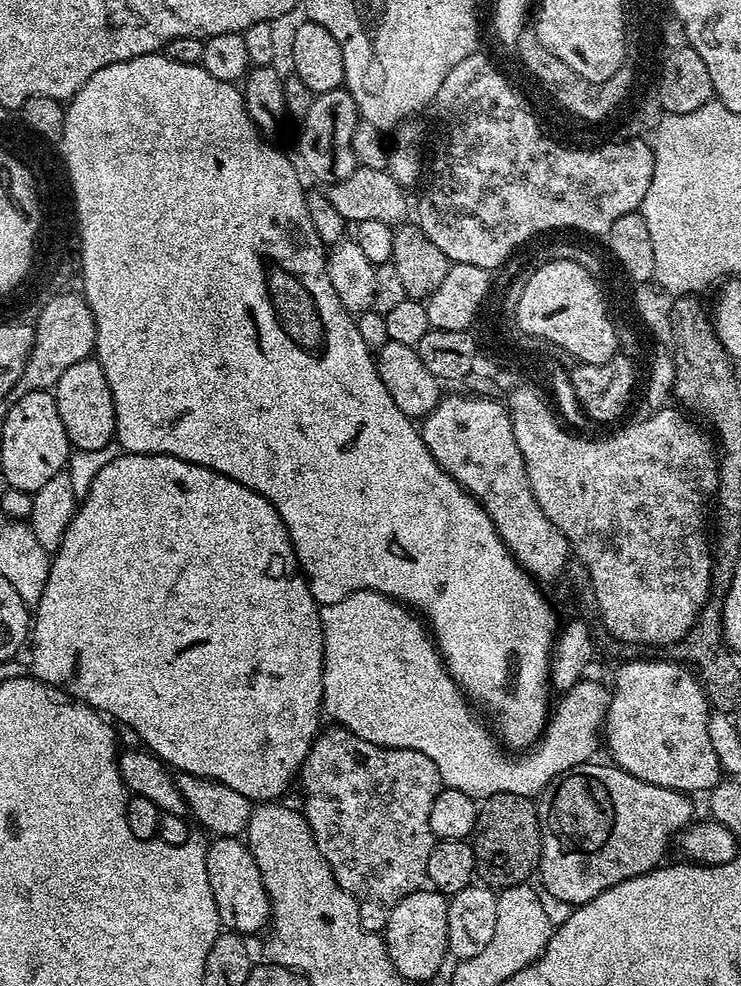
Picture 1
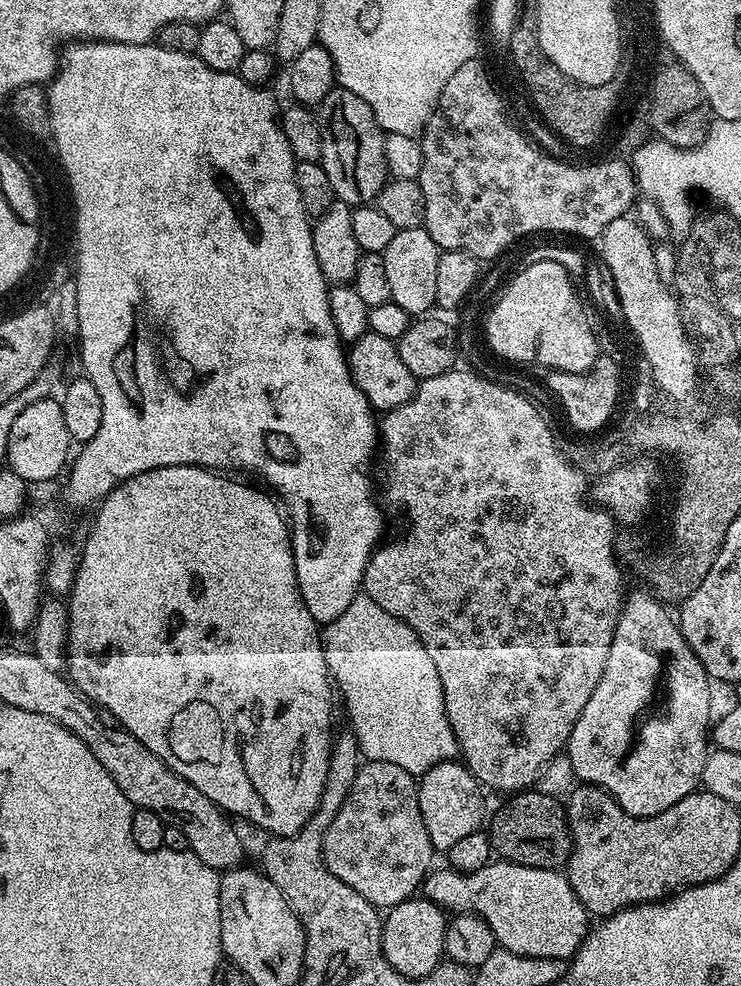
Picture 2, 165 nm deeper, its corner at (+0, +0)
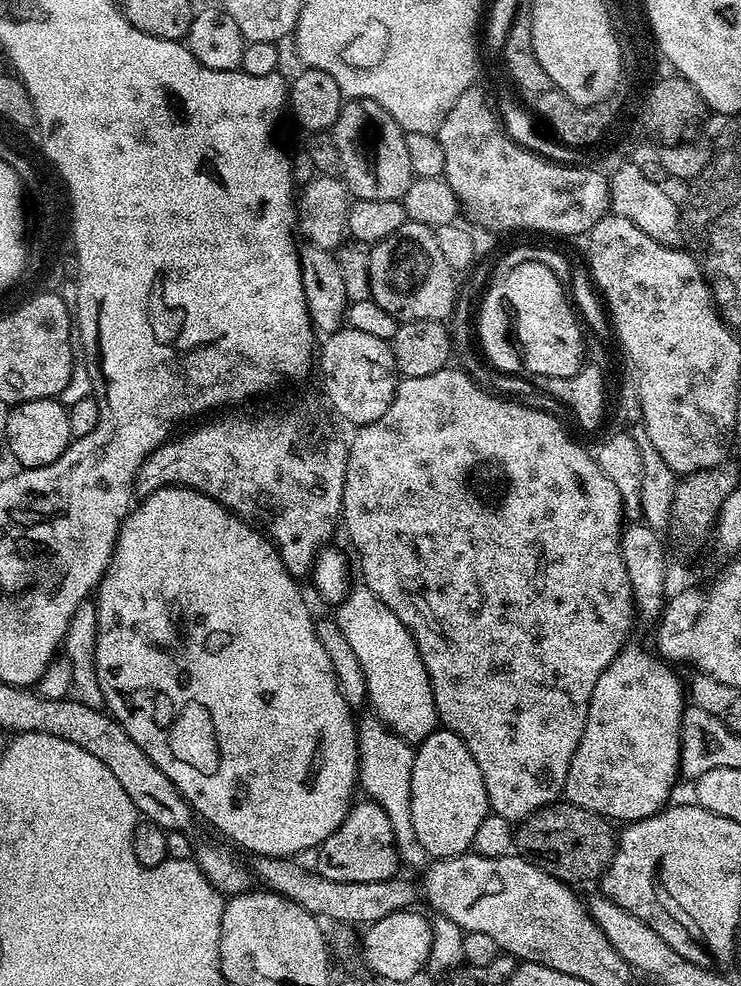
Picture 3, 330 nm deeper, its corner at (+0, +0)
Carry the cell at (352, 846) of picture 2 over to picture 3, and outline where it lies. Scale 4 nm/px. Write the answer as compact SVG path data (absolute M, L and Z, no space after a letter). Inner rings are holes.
M367 798L361 801L361 804L360 801L353 803L342 826L338 826L338 830L330 834L330 838L326 838L326 842L315 853L314 867L322 874L322 878L334 878L334 882L382 882L397 875L396 867L401 867L402 861L396 850L394 830L390 830L390 818L386 818L386 810L382 810L376 801Z

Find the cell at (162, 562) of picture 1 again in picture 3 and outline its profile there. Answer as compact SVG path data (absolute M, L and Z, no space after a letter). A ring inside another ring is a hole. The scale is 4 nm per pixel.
M173 486L154 490L154 494L143 497L129 511L128 516L120 527L112 561L108 563L108 568L104 571L104 577L100 579L100 586L94 593L94 601L97 606L97 626L99 628L96 646L96 666L98 683L104 695L105 709L124 727L126 734L130 734L130 738L134 738L134 742L138 742L138 746L142 746L142 750L148 755L150 762L154 762L154 766L158 766L158 770L162 770L162 774L166 774L166 778L170 778L170 782L174 782L174 786L183 794L196 816L199 819L201 816L206 823L213 824L225 836L225 838L223 837L225 841L233 840L233 842L228 842L235 845L237 849L245 848L246 851L252 852L251 855L253 857L287 856L289 858L296 858L299 857L299 852L310 851L309 853L311 853L313 850L319 849L320 845L326 842L326 838L330 838L330 834L334 834L338 830L338 826L342 826L342 822L348 817L348 809L354 803L353 797L351 798L352 791L357 791L358 788L358 777L360 774L360 746L356 741L358 720L354 715L354 709L345 700L338 698L334 666L330 662L330 658L326 658L326 649L322 647L322 642L318 642L316 620L314 619L314 615L312 616L311 610L308 609L307 602L300 597L300 588L296 584L299 584L297 577L291 576L286 570L286 566L280 557L280 551L276 549L275 544L268 539L267 535L259 527L253 526L247 520L241 520L240 517L234 515L226 506L222 506L217 500L210 498L206 494L195 492L192 488Z

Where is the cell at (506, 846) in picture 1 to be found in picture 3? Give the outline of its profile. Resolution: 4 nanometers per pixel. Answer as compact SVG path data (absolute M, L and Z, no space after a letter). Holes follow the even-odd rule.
M567 802L547 804L519 821L515 829L516 852L546 874L563 880L569 886L580 886L583 880L599 881L608 871L616 853L617 833L605 817L582 806Z

